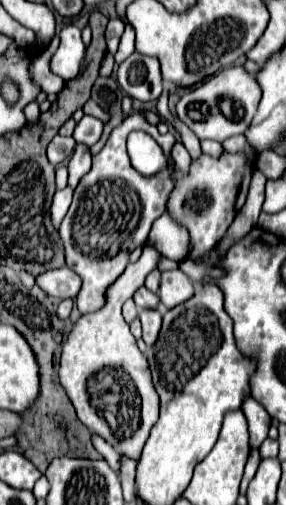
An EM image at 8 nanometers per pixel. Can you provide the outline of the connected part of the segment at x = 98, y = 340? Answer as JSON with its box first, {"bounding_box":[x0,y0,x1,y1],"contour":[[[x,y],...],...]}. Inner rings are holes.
{"bounding_box":[60,243,162,461],"contour":[[[144,243],[138,263],[128,265],[124,275],[110,287],[108,303],[96,313],[82,315],[74,325],[60,359],[60,381],[72,397],[78,419],[96,435],[106,439],[118,453],[128,459],[140,461],[142,447],[150,435],[150,429],[160,415],[160,395],[156,393],[150,363],[136,345],[136,337],[130,333],[128,323],[122,317],[122,305],[126,299],[144,285],[148,271],[158,269],[162,255],[150,243]],[[122,379],[130,379],[132,385],[116,385]]]}

